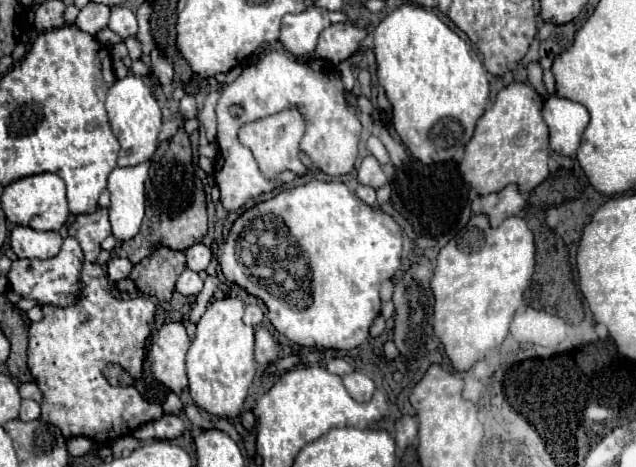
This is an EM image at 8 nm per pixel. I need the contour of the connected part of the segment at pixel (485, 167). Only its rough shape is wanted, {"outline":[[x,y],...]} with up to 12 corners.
{"outline":[[504,87],[458,165],[478,195],[548,177],[542,97]]}

